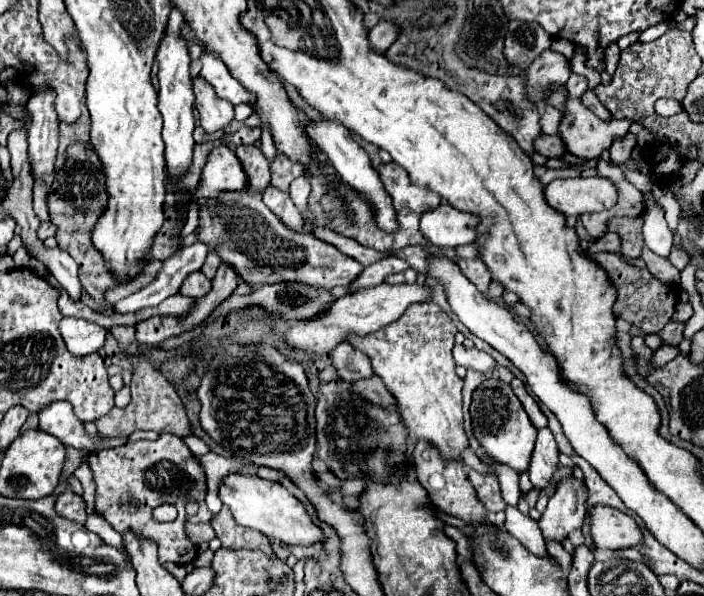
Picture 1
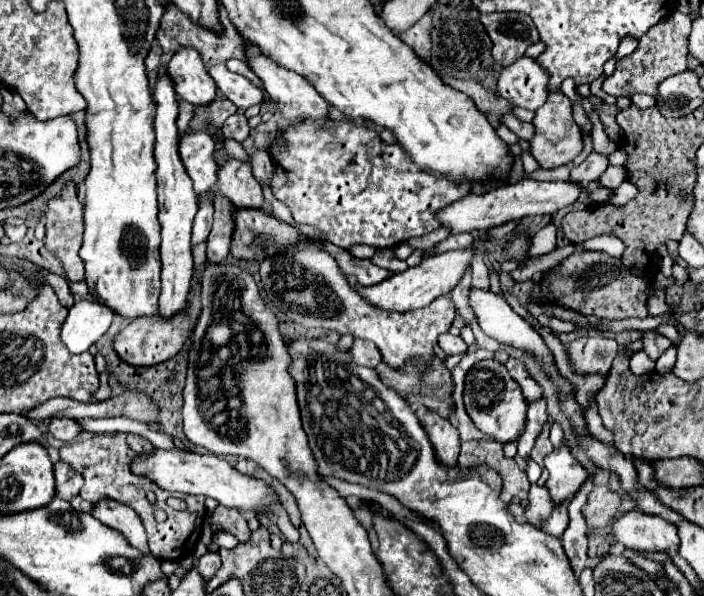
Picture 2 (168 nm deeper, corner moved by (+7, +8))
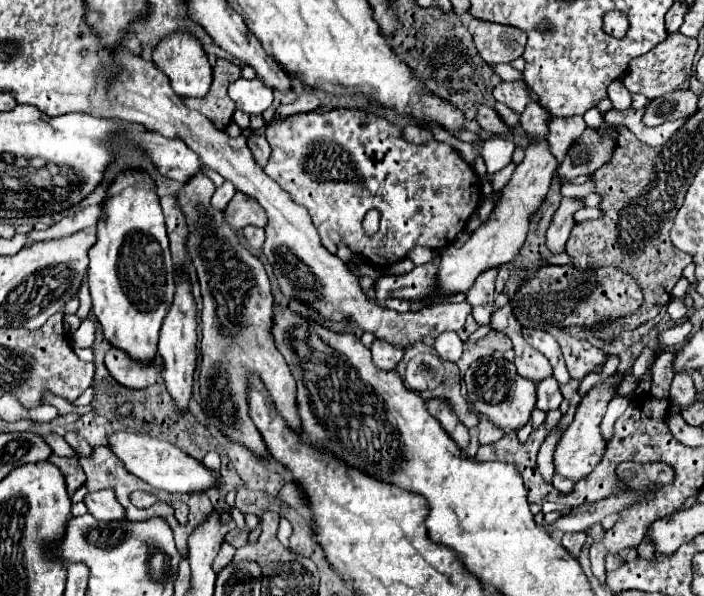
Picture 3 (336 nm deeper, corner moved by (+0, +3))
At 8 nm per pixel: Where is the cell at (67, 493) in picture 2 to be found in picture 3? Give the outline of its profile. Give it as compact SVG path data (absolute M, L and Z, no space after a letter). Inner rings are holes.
M52 454L48 460L62 470L62 474L64 474L64 478L66 478L66 486L68 486L70 496L72 496L80 486L86 484L86 474L84 474L84 470L80 468L80 464L78 464L76 458L60 458L60 456Z

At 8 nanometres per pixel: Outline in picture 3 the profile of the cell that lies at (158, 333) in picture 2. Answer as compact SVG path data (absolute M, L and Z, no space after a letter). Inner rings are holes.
M110 348L106 352L106 368L116 382L124 384L126 388L146 388L162 378L164 364L158 358L152 360L152 364L136 364L136 360L132 360L126 352Z

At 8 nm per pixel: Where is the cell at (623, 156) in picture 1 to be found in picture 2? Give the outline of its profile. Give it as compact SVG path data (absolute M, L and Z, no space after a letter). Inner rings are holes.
M591 153L579 167L573 167L571 169L571 175L569 175L569 181L577 183L581 189L585 189L591 181L597 181L601 177L601 173L607 169L607 157L603 155L597 155L597 153Z

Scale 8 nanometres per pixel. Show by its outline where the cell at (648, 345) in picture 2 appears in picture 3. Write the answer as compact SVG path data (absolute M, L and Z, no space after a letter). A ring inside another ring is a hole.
M660 352L652 364L652 390L650 392L656 398L668 398L670 382L674 378L672 356L674 356L674 352Z

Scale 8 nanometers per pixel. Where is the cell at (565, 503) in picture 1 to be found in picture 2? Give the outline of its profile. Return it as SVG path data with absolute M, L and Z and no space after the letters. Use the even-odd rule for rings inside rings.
M561 443L559 449L553 449L553 453L545 457L545 469L549 471L545 487L549 489L555 503L563 503L575 495L589 475L585 467L573 459L567 443Z

